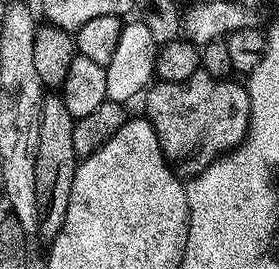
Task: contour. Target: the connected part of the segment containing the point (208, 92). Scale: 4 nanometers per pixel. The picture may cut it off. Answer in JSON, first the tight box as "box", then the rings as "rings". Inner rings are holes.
{"box":[144,71,250,179],"rings":[[[199,71],[180,83],[158,81],[151,84],[150,88],[146,90],[145,101],[144,116],[152,123],[156,135],[160,139],[166,162],[175,173],[186,179],[202,173],[218,158],[226,156],[231,149],[237,149],[245,141],[246,133],[250,129],[250,96],[245,84],[237,85],[234,79],[213,77]]]}

